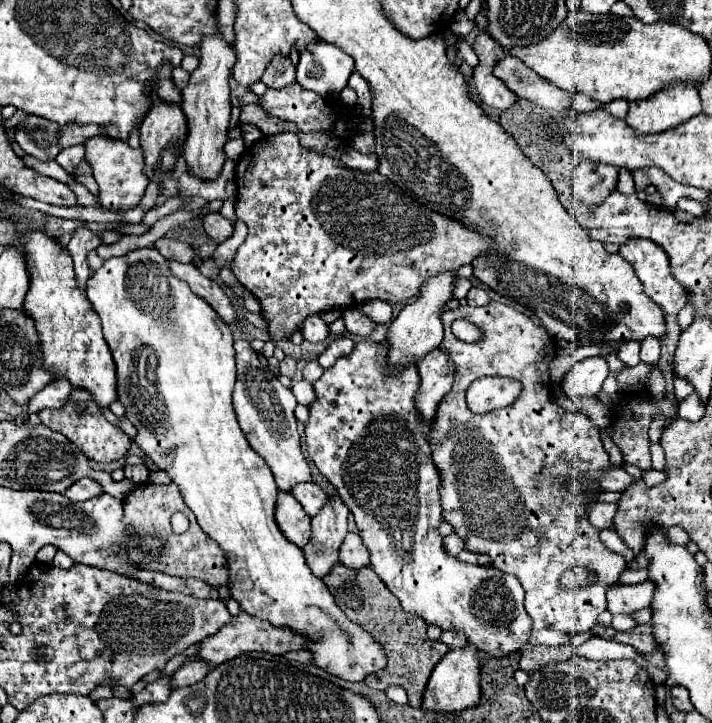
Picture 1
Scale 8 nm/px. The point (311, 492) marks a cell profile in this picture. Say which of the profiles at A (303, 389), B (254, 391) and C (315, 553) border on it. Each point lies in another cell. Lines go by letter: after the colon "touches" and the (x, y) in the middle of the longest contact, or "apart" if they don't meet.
A: apart
B: touches (300, 482)
C: touches (322, 507)

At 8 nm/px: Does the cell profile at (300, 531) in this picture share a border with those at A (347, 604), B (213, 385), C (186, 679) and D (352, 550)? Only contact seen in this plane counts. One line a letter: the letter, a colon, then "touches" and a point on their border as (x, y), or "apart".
A: apart
B: touches (280, 528)
C: apart
D: apart

